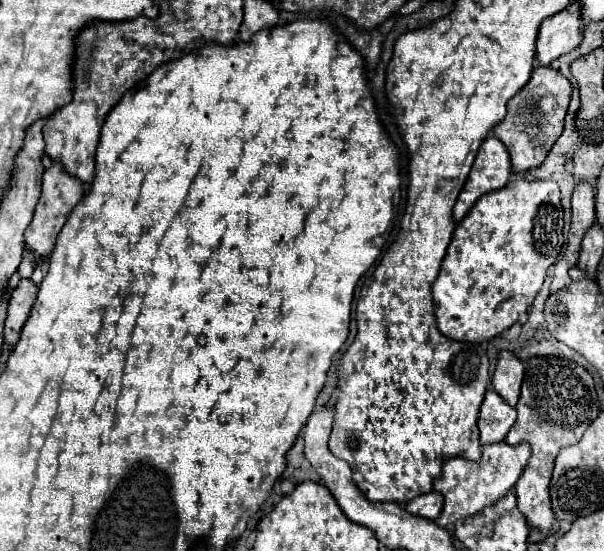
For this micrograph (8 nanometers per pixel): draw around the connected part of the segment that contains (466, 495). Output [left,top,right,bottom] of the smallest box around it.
[433,442,531,528]

